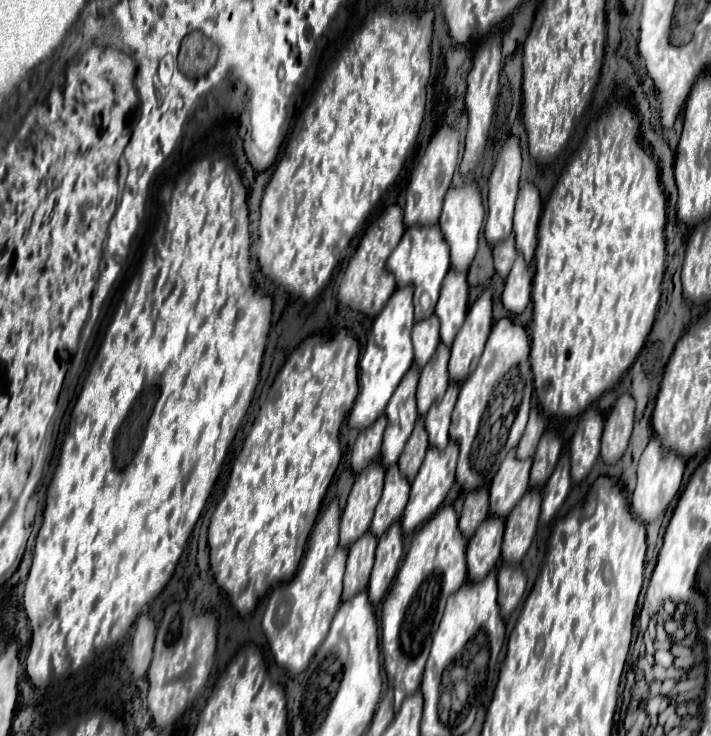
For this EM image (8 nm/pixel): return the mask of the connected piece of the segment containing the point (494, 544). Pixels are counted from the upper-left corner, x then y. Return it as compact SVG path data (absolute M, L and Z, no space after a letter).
M490 516L470 538L466 550L470 582L484 580L484 576L488 576L488 572L498 564L504 528L504 520Z

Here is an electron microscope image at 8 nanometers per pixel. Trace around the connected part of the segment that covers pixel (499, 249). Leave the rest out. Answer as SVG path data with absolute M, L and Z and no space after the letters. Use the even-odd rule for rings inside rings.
M510 236L508 240L494 246L494 266L496 266L496 272L500 278L506 280L516 256L518 256L518 250L514 246L514 236Z

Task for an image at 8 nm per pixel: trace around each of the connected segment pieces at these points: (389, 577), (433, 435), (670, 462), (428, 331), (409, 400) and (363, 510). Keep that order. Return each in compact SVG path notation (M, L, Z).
M394 522L386 530L386 534L378 538L376 562L374 562L374 570L372 570L370 584L368 584L368 596L372 604L380 604L384 596L388 594L388 588L394 582L396 572L400 568L402 554L404 554L402 528L400 528L400 522Z
M452 382L452 384L448 386L444 398L430 408L430 412L428 412L426 420L424 420L430 446L432 446L432 448L438 448L440 452L442 452L442 450L446 448L446 444L448 444L448 428L450 428L452 410L454 410L458 392L460 392L460 386L458 386L456 382Z
M652 438L648 448L644 450L640 464L638 464L638 484L636 490L630 498L630 508L638 520L644 524L656 520L658 516L664 516L668 506L678 498L680 484L682 484L682 474L684 474L684 460L676 454L664 454L662 444L658 438Z
M436 316L416 322L412 330L412 340L414 340L414 364L418 366L418 370L422 370L428 364L428 360L434 356L440 344L438 330L440 330L440 324Z
M412 366L400 386L396 388L388 408L388 428L384 432L384 444L382 444L382 458L380 464L384 468L398 464L400 452L404 452L404 444L408 442L408 436L412 434L412 428L418 420L416 410L416 384L418 384L418 370Z
M374 462L356 476L346 510L340 522L340 546L350 548L364 532L370 530L374 508L382 496L386 470Z

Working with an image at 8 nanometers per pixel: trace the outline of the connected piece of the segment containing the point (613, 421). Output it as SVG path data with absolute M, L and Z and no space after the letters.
M622 394L606 418L604 436L602 436L602 460L606 464L616 464L632 436L634 428L634 400L628 394Z

